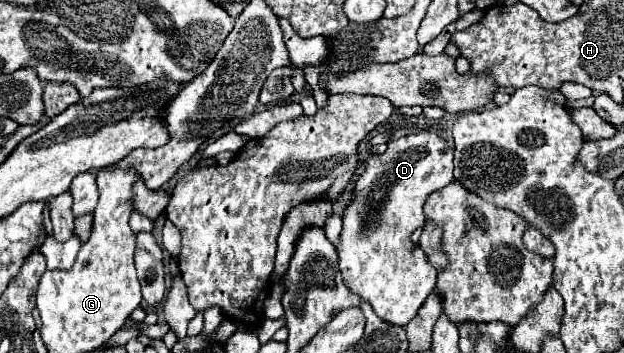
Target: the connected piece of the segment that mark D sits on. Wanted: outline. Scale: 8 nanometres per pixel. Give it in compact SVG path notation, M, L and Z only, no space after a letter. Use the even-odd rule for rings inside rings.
M431 131L419 135L407 135L397 141L391 141L383 155L371 153L365 161L365 171L359 175L353 187L353 199L343 211L343 229L339 233L339 269L347 289L361 299L369 301L373 311L387 323L407 325L417 309L427 299L429 291L435 287L437 271L427 263L427 255L419 251L419 245L411 243L411 235L417 227L423 227L423 203L429 193L445 187L453 181L453 151L447 143Z

